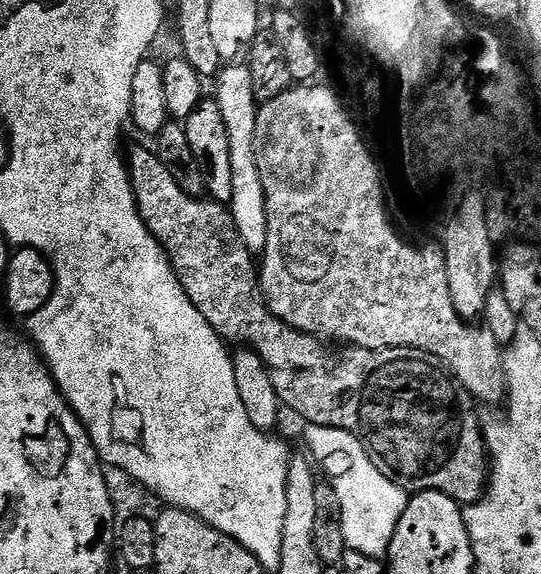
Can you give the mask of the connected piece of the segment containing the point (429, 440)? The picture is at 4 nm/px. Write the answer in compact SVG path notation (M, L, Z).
M134 146L131 150L129 147L128 165L130 167L130 182L133 184L134 194L138 196L138 210L142 214L142 219L146 221L146 227L150 229L152 236L165 250L166 255L170 257L170 263L174 266L176 276L180 280L188 300L192 300L192 304L196 304L196 308L200 308L200 316L204 316L204 320L208 320L208 324L212 324L212 328L223 340L230 344L239 342L237 344L239 347L253 350L254 353L260 356L260 360L264 360L264 364L268 368L268 377L272 380L272 388L276 388L278 401L282 403L289 413L291 410L292 413L299 414L304 421L310 422L309 425L311 427L327 426L337 430L347 430L349 434L356 435L362 442L362 447L368 452L372 464L376 464L376 468L380 468L380 472L384 476L388 476L388 480L392 480L402 490L407 492L438 490L441 494L448 495L450 499L463 507L468 507L473 502L480 501L482 495L486 493L488 485L488 451L486 448L484 422L478 419L477 408L479 409L479 407L476 405L475 399L464 393L462 387L458 384L458 379L449 370L445 369L437 358L434 358L428 352L413 350L412 348L388 348L387 350L346 348L343 349L346 350L343 354L330 354L329 348L326 347L329 345L321 337L306 334L302 330L292 328L287 322L280 320L267 308L262 297L260 270L256 265L255 255L251 254L250 249L244 244L244 240L240 238L240 232L232 220L229 209L223 203L207 200L205 197L194 198L183 186L176 184L176 179L173 178L172 172L168 172L166 165L159 160L157 153L151 147L150 150L146 146Z

